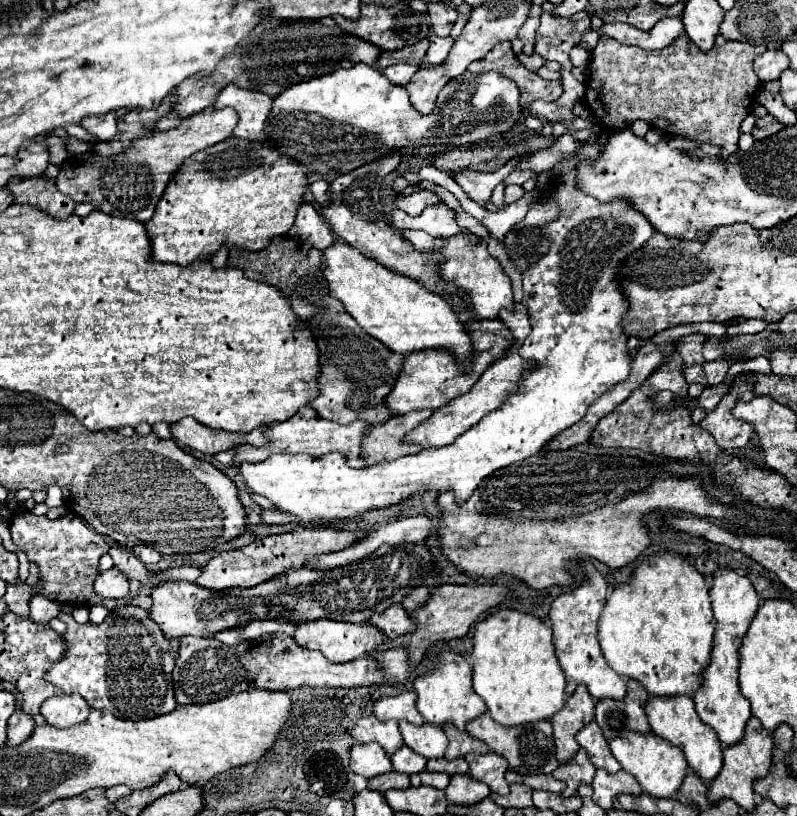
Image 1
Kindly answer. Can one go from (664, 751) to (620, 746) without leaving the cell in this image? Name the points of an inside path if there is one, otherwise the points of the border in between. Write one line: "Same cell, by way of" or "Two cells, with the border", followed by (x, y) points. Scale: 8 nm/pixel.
Same cell, by way of (663, 748), (652, 757)

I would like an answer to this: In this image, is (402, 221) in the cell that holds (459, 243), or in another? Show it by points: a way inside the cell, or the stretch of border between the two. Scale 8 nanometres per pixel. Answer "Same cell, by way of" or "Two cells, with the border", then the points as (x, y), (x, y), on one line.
Two cells, with the border (402, 231), (405, 229), (416, 229), (423, 230), (433, 237), (450, 237), (458, 234), (462, 229)

